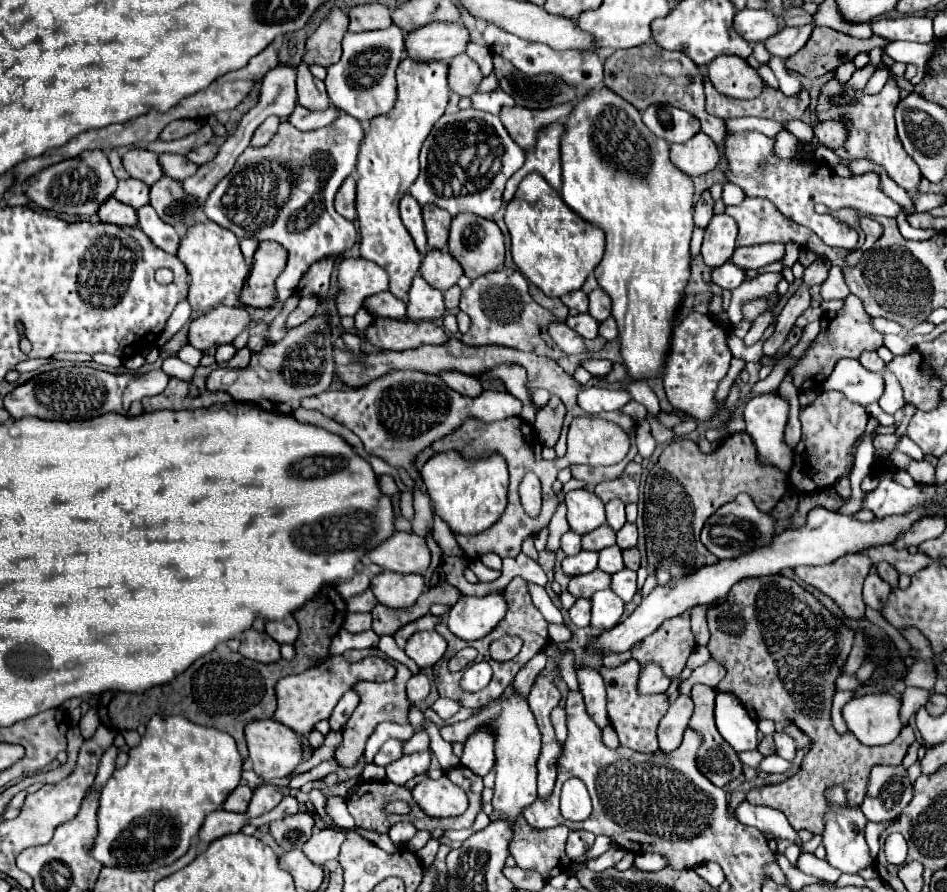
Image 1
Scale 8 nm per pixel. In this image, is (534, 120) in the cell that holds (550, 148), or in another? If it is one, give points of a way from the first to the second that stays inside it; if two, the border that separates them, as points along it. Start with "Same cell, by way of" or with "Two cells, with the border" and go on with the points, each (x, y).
Two cells, with the border (525, 153), (534, 149), (538, 132), (543, 127), (557, 121), (564, 122)

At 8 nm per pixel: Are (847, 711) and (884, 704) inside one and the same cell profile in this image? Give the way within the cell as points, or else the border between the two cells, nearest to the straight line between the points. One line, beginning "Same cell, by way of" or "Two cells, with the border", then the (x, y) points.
Same cell, by way of (866, 704)

